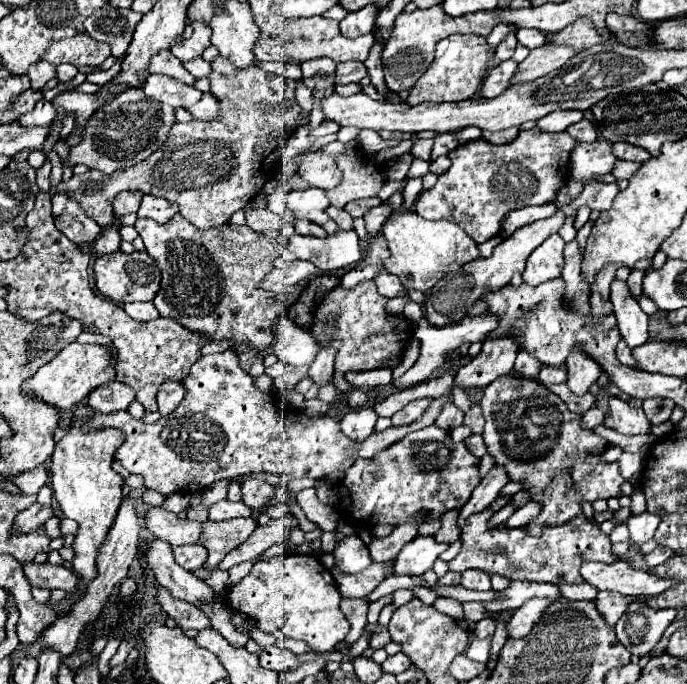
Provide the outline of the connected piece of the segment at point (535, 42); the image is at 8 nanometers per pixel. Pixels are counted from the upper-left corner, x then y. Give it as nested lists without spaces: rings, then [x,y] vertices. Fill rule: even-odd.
[[[519,28],[517,30],[517,40],[527,46],[529,50],[541,46],[545,42],[545,34],[541,30],[529,30],[529,28]]]

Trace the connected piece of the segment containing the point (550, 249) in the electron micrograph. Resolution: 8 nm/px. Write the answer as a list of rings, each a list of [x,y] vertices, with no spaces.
[[[551,234],[529,258],[527,268],[523,272],[523,280],[529,286],[537,286],[551,278],[561,276],[561,266],[565,266],[563,258],[563,238],[559,234]]]

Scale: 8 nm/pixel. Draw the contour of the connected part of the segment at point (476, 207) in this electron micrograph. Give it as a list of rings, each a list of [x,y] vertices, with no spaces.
[[[539,128],[521,130],[519,136],[503,146],[475,140],[451,150],[451,166],[439,176],[431,190],[423,190],[415,200],[415,212],[427,220],[457,222],[477,244],[497,236],[501,220],[517,208],[549,204],[565,184],[569,154],[575,140],[567,134],[549,134]]]

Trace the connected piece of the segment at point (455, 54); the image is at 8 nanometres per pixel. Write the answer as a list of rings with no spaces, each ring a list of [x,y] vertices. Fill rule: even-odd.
[[[453,34],[437,44],[435,60],[429,66],[429,70],[419,78],[419,82],[411,88],[411,96],[407,104],[417,106],[421,102],[461,102],[473,98],[473,94],[479,90],[483,76],[489,68],[489,44],[483,36],[475,34]]]

